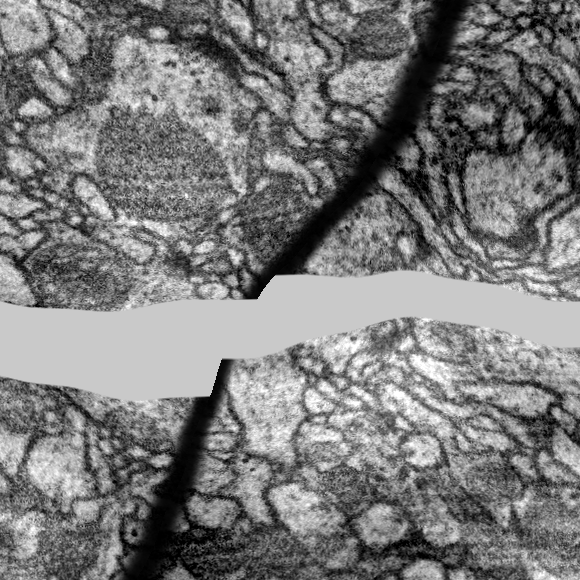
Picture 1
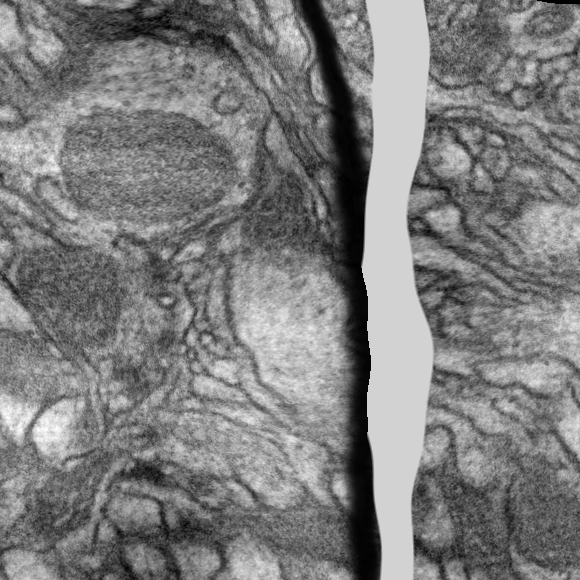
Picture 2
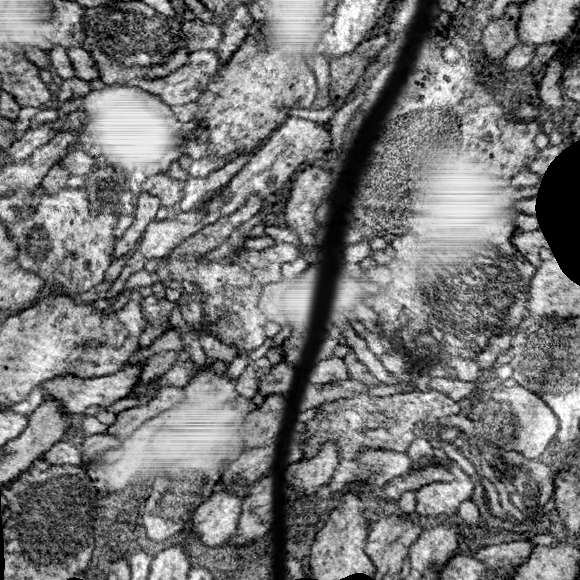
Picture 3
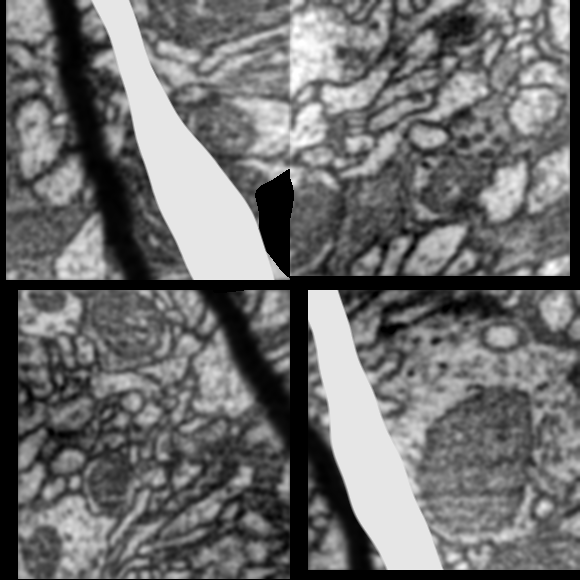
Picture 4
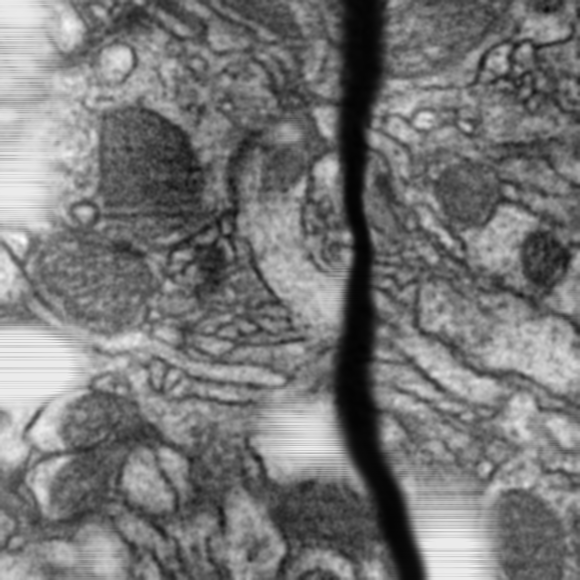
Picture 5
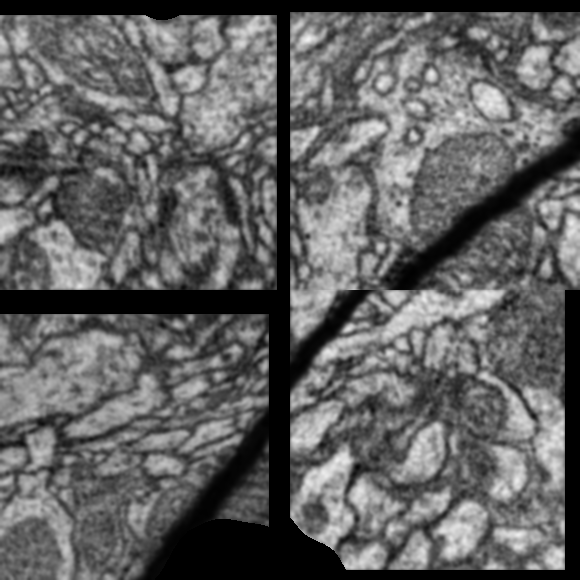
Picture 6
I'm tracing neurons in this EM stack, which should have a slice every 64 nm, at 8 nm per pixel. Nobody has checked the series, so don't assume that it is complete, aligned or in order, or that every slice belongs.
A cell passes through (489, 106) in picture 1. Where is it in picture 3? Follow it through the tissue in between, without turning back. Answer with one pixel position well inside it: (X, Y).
(79, 163)

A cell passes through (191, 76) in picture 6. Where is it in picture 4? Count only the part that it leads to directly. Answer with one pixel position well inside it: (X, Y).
(169, 370)

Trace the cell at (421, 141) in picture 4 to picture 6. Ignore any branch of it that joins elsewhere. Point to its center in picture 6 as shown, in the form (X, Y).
(160, 464)

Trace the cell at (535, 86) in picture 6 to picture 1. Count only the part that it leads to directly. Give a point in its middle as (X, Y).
(72, 43)

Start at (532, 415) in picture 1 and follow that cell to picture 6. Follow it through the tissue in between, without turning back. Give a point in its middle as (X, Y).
(135, 405)

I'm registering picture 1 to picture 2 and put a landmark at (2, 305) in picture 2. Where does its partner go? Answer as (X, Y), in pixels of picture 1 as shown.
(7, 280)

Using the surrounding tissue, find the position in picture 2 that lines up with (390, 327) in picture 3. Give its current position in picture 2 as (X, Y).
(152, 339)

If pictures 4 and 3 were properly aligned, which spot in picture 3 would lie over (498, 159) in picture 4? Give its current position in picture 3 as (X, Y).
(225, 470)

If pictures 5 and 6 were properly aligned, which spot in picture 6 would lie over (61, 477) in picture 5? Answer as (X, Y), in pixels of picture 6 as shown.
(501, 465)

